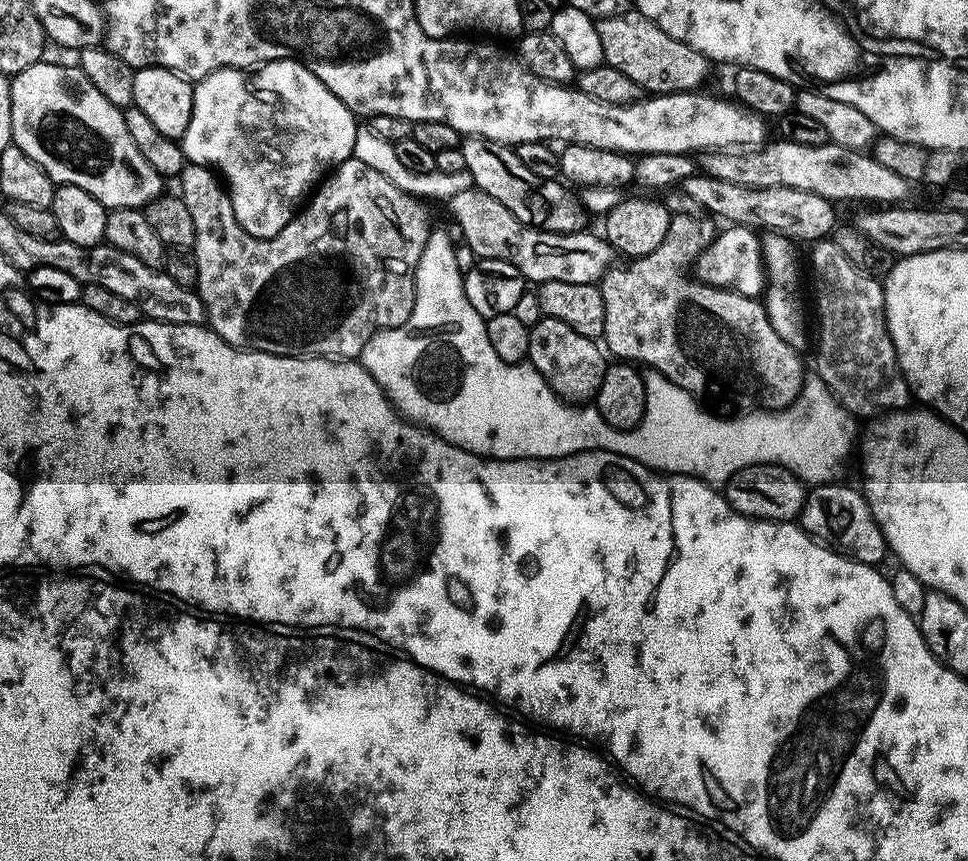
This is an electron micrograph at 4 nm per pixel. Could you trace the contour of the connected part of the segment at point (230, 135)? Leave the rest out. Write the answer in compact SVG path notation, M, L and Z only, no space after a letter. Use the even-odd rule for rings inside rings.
M272 60L249 72L220 68L195 85L192 97L192 117L182 137L185 157L219 173L242 230L254 238L274 238L291 222L298 205L309 190L317 187L321 177L331 173L337 164L353 159L357 113L350 111L299 60Z

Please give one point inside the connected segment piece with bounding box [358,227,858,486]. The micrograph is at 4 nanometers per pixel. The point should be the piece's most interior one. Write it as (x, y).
(438, 368)

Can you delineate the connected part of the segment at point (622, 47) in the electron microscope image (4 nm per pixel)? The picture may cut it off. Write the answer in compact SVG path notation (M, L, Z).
M638 11L608 16L596 25L598 38L602 38L604 63L614 66L630 78L645 93L667 94L670 92L694 92L703 89L708 80L710 61L698 50L670 38L652 20L647 20Z

